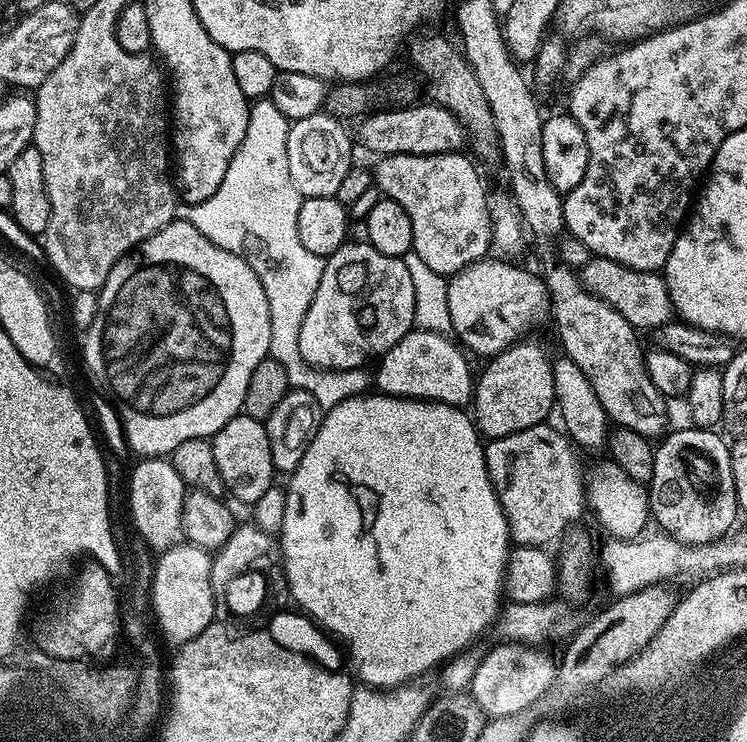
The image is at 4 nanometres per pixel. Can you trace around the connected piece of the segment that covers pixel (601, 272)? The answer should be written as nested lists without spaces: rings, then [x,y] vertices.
[[[592,256],[579,269],[578,275],[585,290],[609,304],[637,330],[643,328],[651,330],[673,319],[674,309],[670,302],[670,294],[666,290],[666,282],[660,272],[639,272],[622,266],[610,258]]]

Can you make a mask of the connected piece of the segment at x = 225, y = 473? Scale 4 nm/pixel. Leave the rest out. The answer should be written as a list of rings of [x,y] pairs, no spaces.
[[[238,415],[216,435],[211,437],[214,450],[214,462],[218,462],[218,474],[222,474],[222,482],[227,495],[233,501],[241,500],[245,506],[255,504],[266,490],[274,487],[274,469],[270,458],[270,438],[266,434],[263,423],[246,415]]]

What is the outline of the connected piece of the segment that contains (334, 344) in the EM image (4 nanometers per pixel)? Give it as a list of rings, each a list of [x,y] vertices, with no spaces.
[[[346,242],[332,256],[325,259],[322,282],[318,282],[314,302],[310,302],[310,310],[306,310],[306,318],[298,334],[298,342],[305,360],[329,370],[365,367],[369,363],[367,360],[375,361],[383,356],[407,332],[413,331],[416,322],[414,281],[410,279],[410,270],[406,270],[404,259],[382,254],[367,242],[352,243]]]

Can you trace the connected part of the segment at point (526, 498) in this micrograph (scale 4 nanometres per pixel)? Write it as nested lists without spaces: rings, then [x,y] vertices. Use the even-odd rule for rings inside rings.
[[[545,422],[530,426],[530,430],[518,430],[518,434],[506,434],[506,438],[488,440],[484,444],[488,477],[504,511],[511,543],[516,546],[529,544],[531,548],[538,548],[548,546],[551,540],[559,541],[575,525],[572,523],[586,512],[586,484],[583,479],[580,481],[580,466],[572,453],[574,445],[559,427],[550,425]]]

